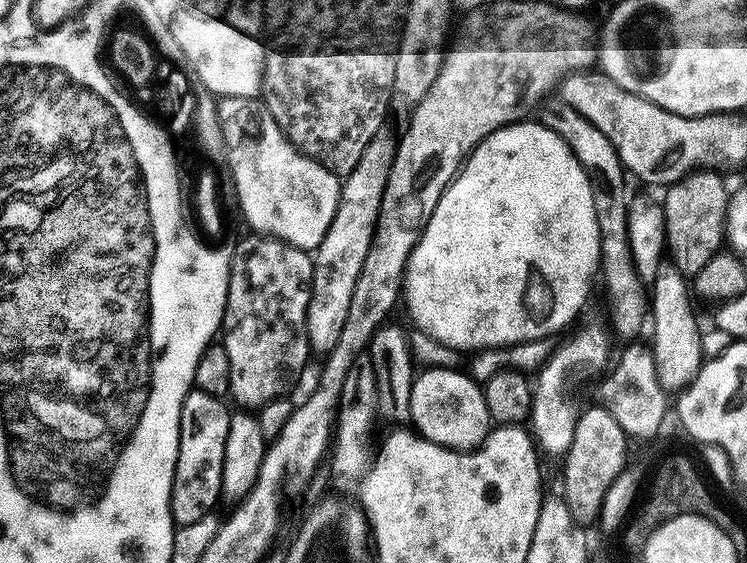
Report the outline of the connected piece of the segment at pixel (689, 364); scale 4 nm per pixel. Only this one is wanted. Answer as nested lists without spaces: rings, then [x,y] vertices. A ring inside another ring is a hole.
[[[671,266],[661,267],[651,288],[650,324],[652,320],[652,344],[650,343],[650,351],[652,353],[652,363],[656,370],[656,382],[665,393],[671,394],[673,392],[673,394],[676,394],[692,383],[692,379],[700,372],[702,363],[702,355],[700,356],[700,332],[696,329],[696,316],[692,313],[691,306],[688,305],[690,288],[686,283],[685,277],[681,276]]]

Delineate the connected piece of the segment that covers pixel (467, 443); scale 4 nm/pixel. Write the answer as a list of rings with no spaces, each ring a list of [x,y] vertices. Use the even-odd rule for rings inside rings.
[[[428,368],[417,375],[410,390],[410,420],[423,439],[453,450],[475,450],[490,431],[484,388],[467,371]]]

